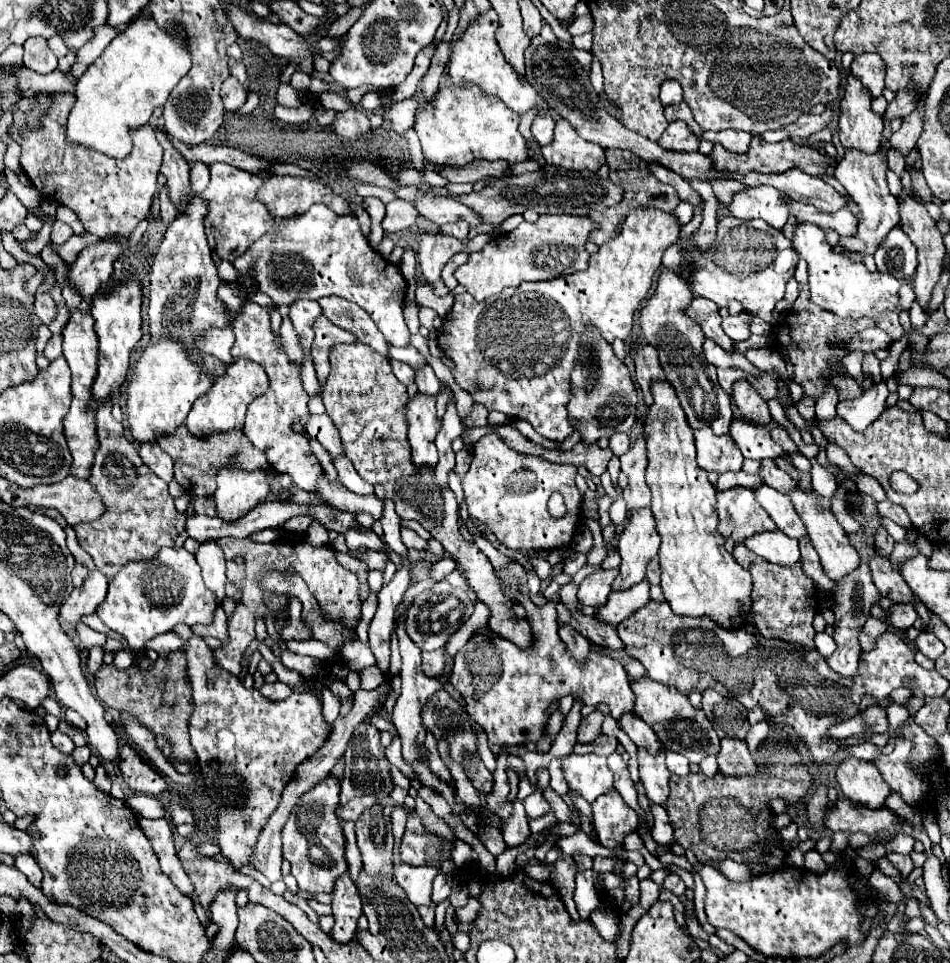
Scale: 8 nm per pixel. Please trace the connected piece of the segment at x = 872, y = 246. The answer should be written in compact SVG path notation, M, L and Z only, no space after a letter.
M847 151L845 157L837 163L835 167L835 179L845 187L849 197L859 205L861 217L857 223L857 235L859 239L841 239L839 245L843 249L855 249L863 251L867 255L873 255L885 235L897 225L899 221L899 203L897 199L889 193L885 173L887 173L887 153L873 153L865 155L861 151Z

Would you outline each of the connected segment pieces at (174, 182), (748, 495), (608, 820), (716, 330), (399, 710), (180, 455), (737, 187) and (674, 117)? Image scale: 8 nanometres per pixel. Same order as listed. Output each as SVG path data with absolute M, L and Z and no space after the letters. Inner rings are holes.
M153 127L157 141L163 147L163 165L161 165L161 173L167 175L167 187L169 187L169 195L171 201L177 205L181 201L183 191L189 187L189 167L185 167L185 159L183 155L171 145L171 141L167 139L163 127Z
M733 487L717 493L717 511L719 533L725 539L731 537L735 543L743 543L743 539L755 533L777 529L747 487Z
M617 791L601 795L593 803L593 817L599 843L607 849L621 845L625 835L637 827L635 811L621 799L621 795L617 795Z
M695 297L691 307L687 309L687 315L691 319L695 319L705 337L713 339L721 349L725 349L727 353L733 353L735 351L735 343L723 333L721 329L721 315L719 315L719 307L711 301L711 299L705 299L705 297Z
M401 617L399 627L397 627L397 635L399 635L399 647L401 647L401 657L403 657L403 667L401 667L401 681L403 681L403 689L401 695L393 707L393 715L391 721L401 737L401 745L403 745L403 759L407 763L415 763L421 759L421 747L425 741L425 729L421 723L421 707L425 705L425 701L437 691L441 689L441 683L437 679L427 677L421 671L421 649L417 645L413 645L413 641L409 639L409 635L405 633L405 625L403 625L405 617Z
M181 425L177 431L171 435L165 435L157 443L175 463L173 467L173 477L175 481L195 497L211 497L215 491L215 475L221 471L221 467L241 467L243 471L271 471L273 477L277 477L275 469L271 463L267 463L265 455L261 451L253 449L249 439L245 439L243 431L227 431L227 433L213 433L209 437L195 437L187 431L185 425Z
M715 179L711 187L713 187L713 193L719 203L729 203L729 199L733 199L733 195L737 191L749 189L749 187L745 187L745 183L735 181L735 179Z
M681 101L679 105L665 107L665 117L667 117L667 121L685 121L685 123L689 125L689 129L697 135L697 139L701 139L701 137L703 137L701 127L695 123L695 119L693 119L693 115L691 115L689 107L687 107L683 101Z

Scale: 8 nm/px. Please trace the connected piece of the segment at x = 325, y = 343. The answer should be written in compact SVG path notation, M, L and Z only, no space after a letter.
M319 315L319 319L313 325L315 329L315 341L313 341L313 363L317 371L317 379L321 385L325 385L329 375L329 351L333 345L339 343L355 343L355 335L333 325L325 315Z

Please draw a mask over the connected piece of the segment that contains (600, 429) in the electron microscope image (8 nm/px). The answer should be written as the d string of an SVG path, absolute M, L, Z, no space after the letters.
M589 327L589 331L583 337L587 343L591 343L597 349L597 365L599 365L595 371L597 385L591 393L585 393L585 371L581 365L577 365L571 375L573 395L571 395L571 401L567 403L567 411L569 411L569 419L575 427L575 431L581 433L581 441L597 443L599 437L611 437L613 433L627 433L635 425L635 421L637 421L637 409L635 409L637 391L631 381L631 373L629 373L627 365L613 355L611 345L605 343L605 339L593 327Z

